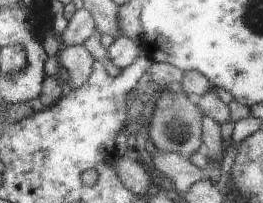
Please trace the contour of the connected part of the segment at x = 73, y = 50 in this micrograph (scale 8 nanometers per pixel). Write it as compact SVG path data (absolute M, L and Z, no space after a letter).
M85 45L69 46L59 52L59 60L62 66L66 67L70 75L68 90L82 90L92 74L94 74L94 56Z

